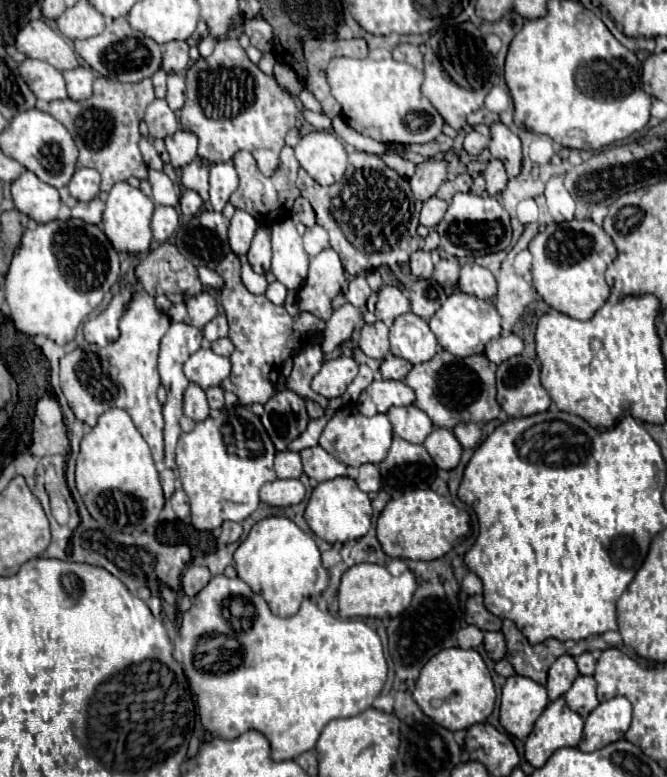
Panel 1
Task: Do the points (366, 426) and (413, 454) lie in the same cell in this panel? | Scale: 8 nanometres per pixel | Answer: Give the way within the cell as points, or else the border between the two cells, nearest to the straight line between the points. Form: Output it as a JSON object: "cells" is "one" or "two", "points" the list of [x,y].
{"cells":"two","points":[[379,464],[382,461],[384,461],[384,459],[388,456],[394,435]]}

